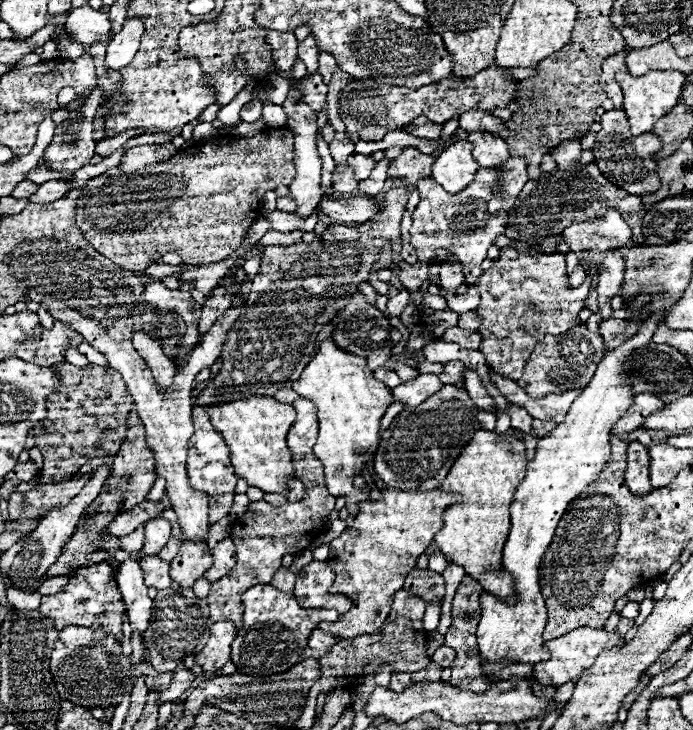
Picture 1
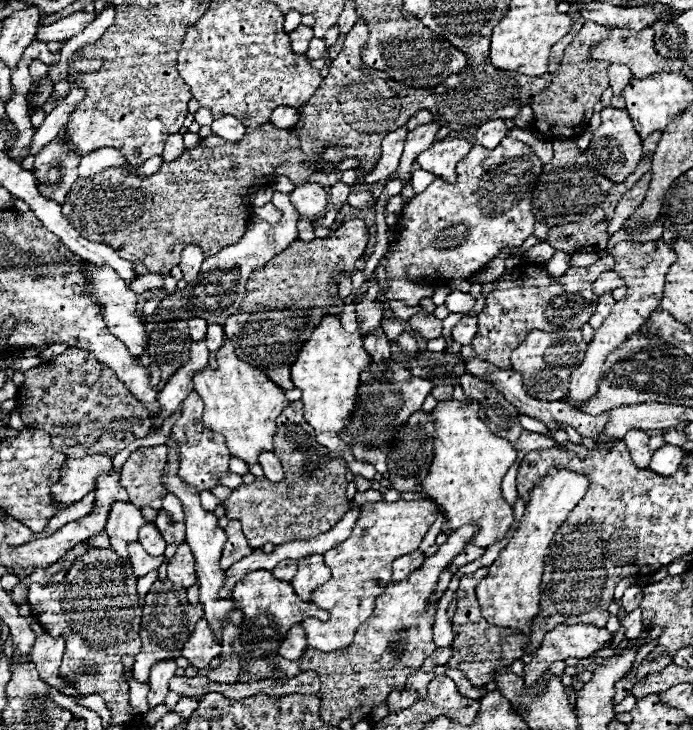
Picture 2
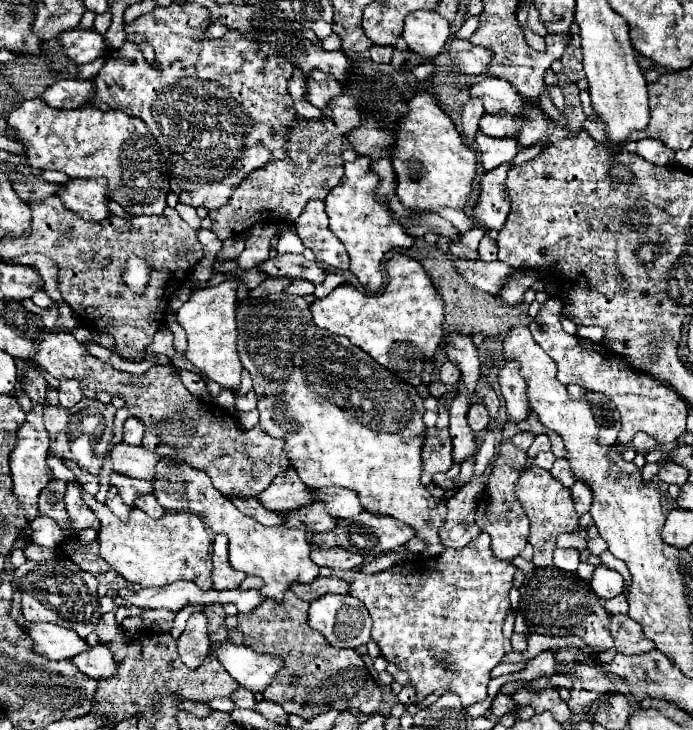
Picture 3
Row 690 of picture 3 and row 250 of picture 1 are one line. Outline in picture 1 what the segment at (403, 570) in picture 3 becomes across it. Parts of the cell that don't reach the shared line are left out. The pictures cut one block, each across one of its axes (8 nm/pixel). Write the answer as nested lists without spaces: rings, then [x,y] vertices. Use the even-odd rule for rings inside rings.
[[[510,158],[506,166],[498,170],[482,168],[476,172],[474,182],[458,194],[448,194],[432,178],[422,178],[418,182],[420,204],[412,214],[410,244],[418,252],[420,262],[434,262],[436,250],[448,250],[458,256],[466,270],[480,266],[486,258],[486,250],[492,242],[504,234],[504,222],[508,210],[518,200],[520,190],[528,182],[528,172],[524,158]]]

